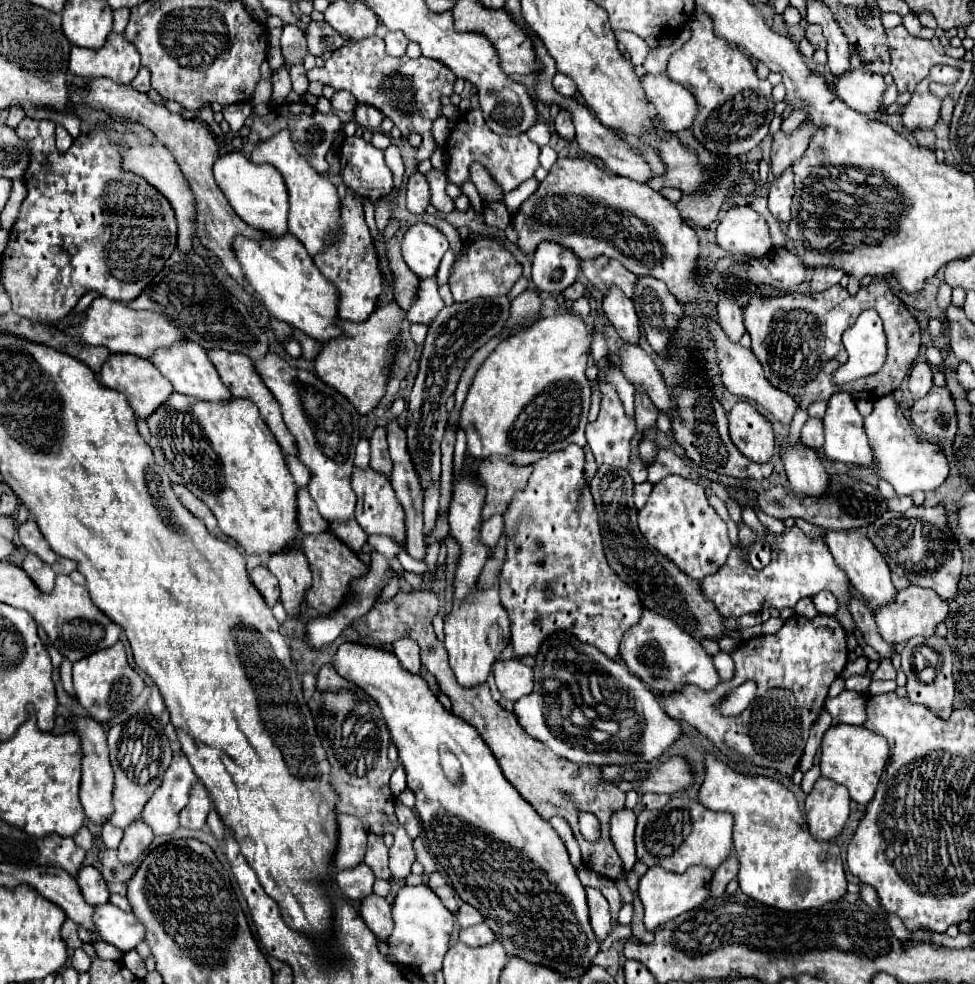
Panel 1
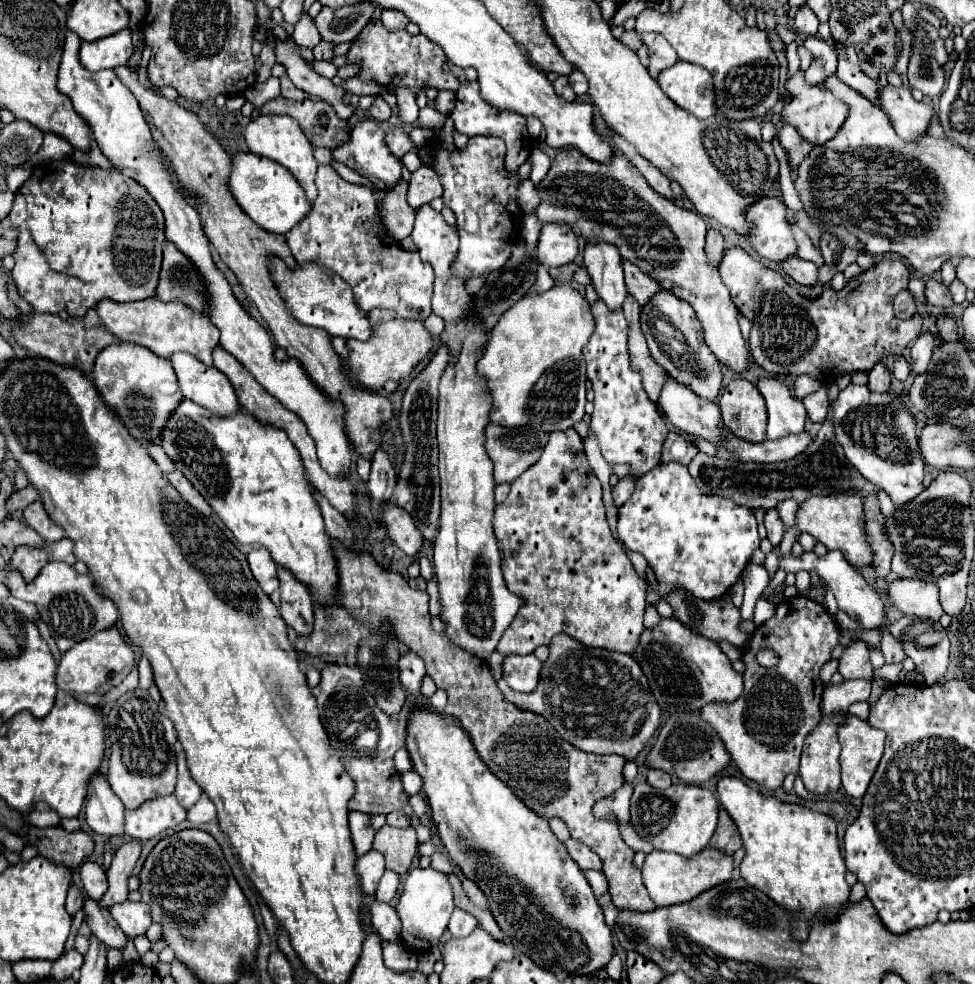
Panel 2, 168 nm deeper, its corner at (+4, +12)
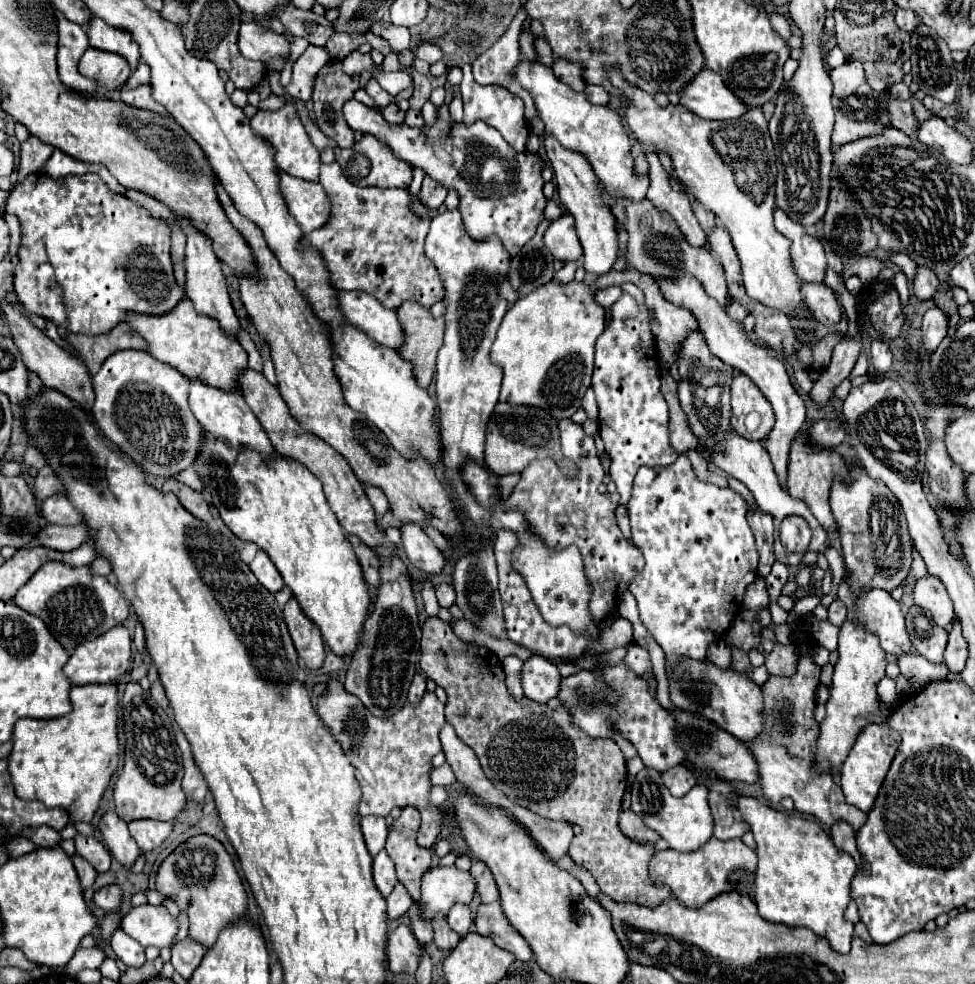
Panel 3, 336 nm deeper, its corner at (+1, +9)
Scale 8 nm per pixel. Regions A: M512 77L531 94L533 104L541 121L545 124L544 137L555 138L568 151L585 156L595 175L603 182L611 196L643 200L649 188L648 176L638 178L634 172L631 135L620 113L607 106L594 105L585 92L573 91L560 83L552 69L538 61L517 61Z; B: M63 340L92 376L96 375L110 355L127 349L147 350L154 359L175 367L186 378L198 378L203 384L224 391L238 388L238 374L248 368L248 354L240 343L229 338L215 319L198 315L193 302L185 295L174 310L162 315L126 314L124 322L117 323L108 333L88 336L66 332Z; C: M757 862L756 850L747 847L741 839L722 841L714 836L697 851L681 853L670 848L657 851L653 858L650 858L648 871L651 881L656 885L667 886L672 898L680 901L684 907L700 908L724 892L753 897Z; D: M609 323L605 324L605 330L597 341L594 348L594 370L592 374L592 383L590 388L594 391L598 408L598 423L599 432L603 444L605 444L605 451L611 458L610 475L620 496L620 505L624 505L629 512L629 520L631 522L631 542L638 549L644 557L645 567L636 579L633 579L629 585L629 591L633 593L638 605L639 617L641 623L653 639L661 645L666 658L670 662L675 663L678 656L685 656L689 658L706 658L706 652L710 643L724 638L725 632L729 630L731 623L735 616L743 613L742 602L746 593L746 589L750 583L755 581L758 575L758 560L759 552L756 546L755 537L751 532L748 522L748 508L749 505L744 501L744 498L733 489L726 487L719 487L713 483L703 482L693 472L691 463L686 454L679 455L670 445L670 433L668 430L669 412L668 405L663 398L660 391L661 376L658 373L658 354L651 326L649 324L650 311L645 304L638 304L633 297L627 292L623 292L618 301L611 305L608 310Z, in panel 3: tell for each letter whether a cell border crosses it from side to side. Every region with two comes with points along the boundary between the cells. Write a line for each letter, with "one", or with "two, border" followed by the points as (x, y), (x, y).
A: one
B: two, border (124, 322), (144, 341), (146, 349)
C: one
D: two, border (679, 456), (669, 464), (653, 467), (641, 466), (634, 475), (630, 497), (626, 506)

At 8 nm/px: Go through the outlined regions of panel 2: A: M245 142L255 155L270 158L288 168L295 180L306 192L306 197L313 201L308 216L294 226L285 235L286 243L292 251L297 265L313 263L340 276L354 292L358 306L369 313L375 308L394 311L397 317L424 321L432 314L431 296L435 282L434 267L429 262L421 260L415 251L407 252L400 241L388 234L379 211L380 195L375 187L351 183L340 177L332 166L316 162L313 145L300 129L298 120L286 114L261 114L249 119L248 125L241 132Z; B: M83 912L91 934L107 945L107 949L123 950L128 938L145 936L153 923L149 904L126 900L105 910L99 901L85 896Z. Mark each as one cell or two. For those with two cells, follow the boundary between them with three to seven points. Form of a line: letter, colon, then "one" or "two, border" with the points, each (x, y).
A: two, border (318, 164), (314, 176), (316, 187), (314, 200)
B: two, border (109, 910), (117, 925), (128, 937)

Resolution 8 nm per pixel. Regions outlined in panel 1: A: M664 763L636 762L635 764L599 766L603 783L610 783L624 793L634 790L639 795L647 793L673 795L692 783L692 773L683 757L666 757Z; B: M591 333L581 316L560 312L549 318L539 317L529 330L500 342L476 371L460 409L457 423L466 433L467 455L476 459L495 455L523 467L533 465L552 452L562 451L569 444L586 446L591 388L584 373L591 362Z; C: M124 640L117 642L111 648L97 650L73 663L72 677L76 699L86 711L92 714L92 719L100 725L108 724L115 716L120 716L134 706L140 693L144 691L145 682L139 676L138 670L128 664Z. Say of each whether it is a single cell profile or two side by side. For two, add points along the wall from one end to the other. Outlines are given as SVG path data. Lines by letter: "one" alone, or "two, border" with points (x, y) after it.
A: one
B: one
C: one

